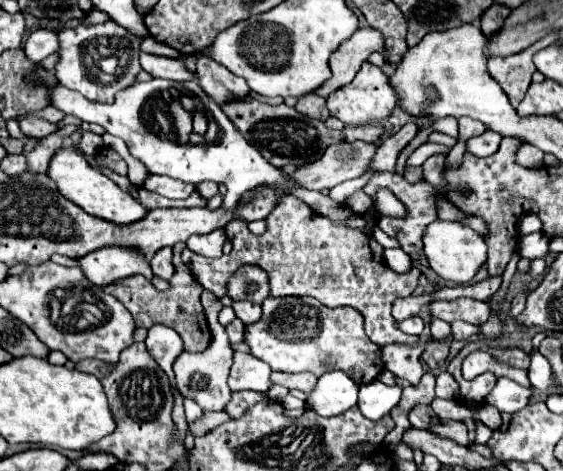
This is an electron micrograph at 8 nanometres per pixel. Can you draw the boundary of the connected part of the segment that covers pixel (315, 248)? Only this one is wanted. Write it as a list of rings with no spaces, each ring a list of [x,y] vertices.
[[[282,194],[278,206],[266,218],[266,232],[256,236],[248,230],[248,222],[238,218],[226,224],[226,236],[232,242],[230,254],[222,258],[204,258],[192,250],[182,252],[184,264],[192,270],[196,280],[216,296],[226,296],[228,278],[244,264],[256,264],[270,276],[272,296],[312,296],[324,306],[352,306],[358,308],[366,320],[366,334],[378,346],[416,344],[418,336],[404,334],[392,316],[394,298],[410,296],[418,284],[420,270],[412,266],[408,272],[394,272],[384,260],[384,248],[364,230],[346,224],[330,222],[330,218],[314,214],[306,202],[296,196]]]

